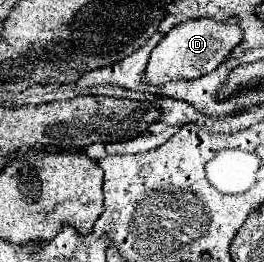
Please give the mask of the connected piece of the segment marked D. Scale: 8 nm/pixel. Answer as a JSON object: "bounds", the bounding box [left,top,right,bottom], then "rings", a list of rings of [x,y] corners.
{"bounds":[145,18,243,86],"rings":[[[233,18],[229,22],[215,20],[187,20],[171,28],[165,38],[153,48],[151,58],[145,68],[145,82],[153,86],[163,86],[173,80],[195,80],[209,72],[213,72],[241,42],[243,32],[239,30],[239,22]]]}

